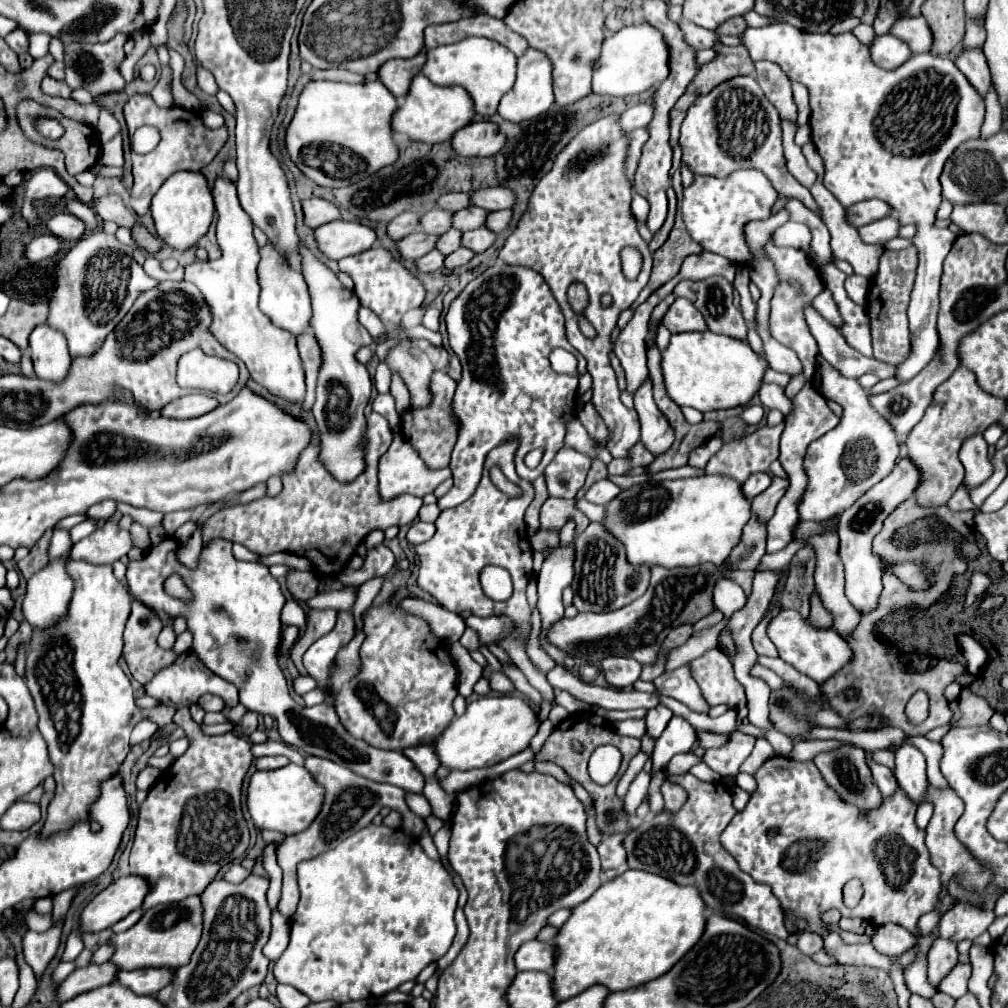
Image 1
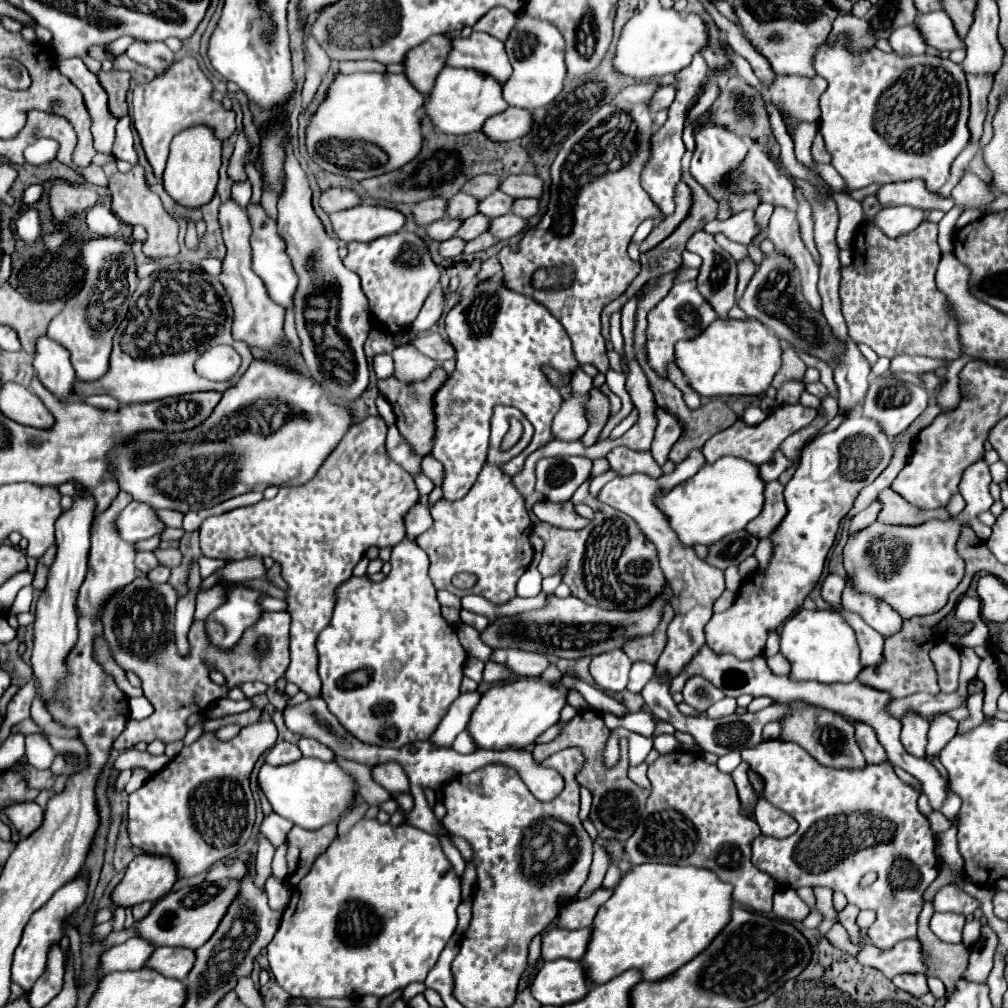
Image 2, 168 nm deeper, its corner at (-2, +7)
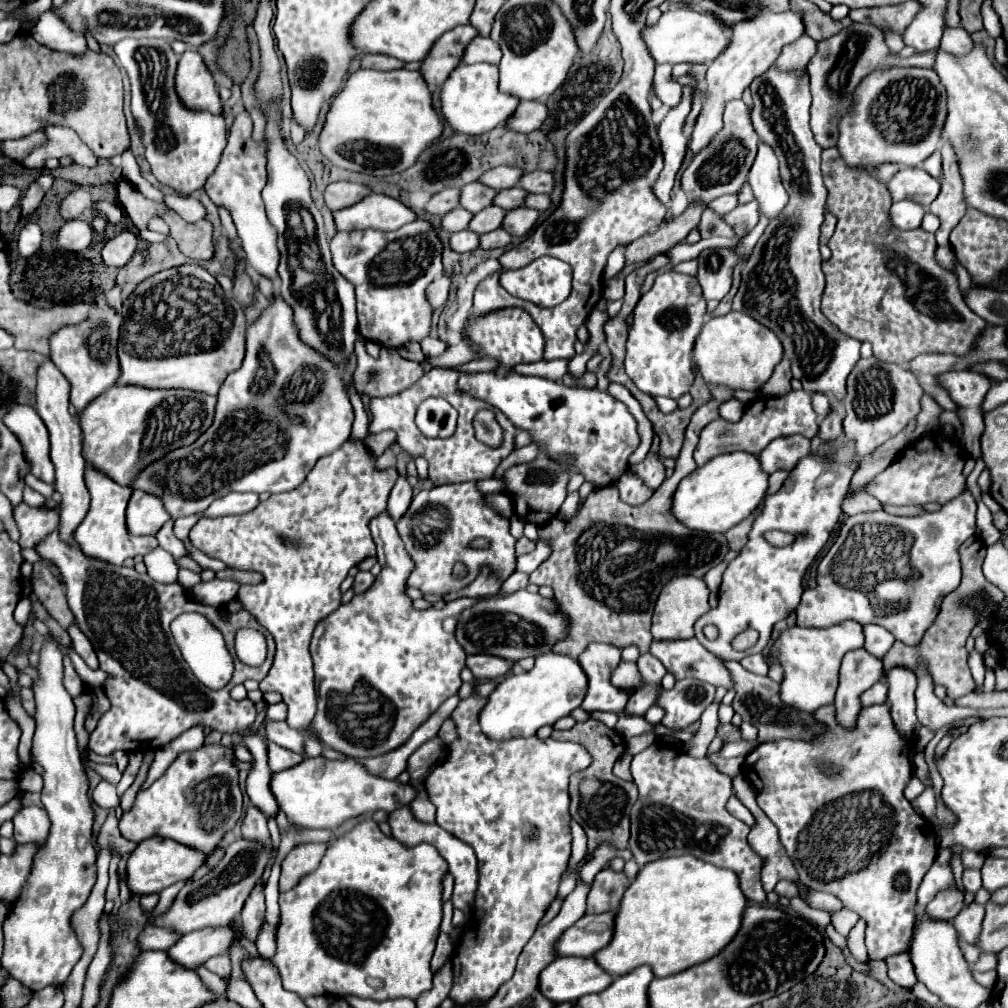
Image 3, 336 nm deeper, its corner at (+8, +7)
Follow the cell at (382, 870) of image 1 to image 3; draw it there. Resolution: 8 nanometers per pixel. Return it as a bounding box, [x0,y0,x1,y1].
[270,818,448,1000]

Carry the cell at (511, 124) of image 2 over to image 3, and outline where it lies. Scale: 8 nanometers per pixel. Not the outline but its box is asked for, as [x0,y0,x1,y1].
[506,100,546,132]

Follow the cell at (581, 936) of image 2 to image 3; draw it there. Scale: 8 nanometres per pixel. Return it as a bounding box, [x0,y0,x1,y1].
[554,912,614,956]

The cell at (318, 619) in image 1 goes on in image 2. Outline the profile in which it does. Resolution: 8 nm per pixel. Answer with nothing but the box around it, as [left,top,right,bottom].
[200,416,418,698]

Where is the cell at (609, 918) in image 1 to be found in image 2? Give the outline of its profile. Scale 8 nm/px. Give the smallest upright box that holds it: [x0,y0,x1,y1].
[582,864,734,984]

